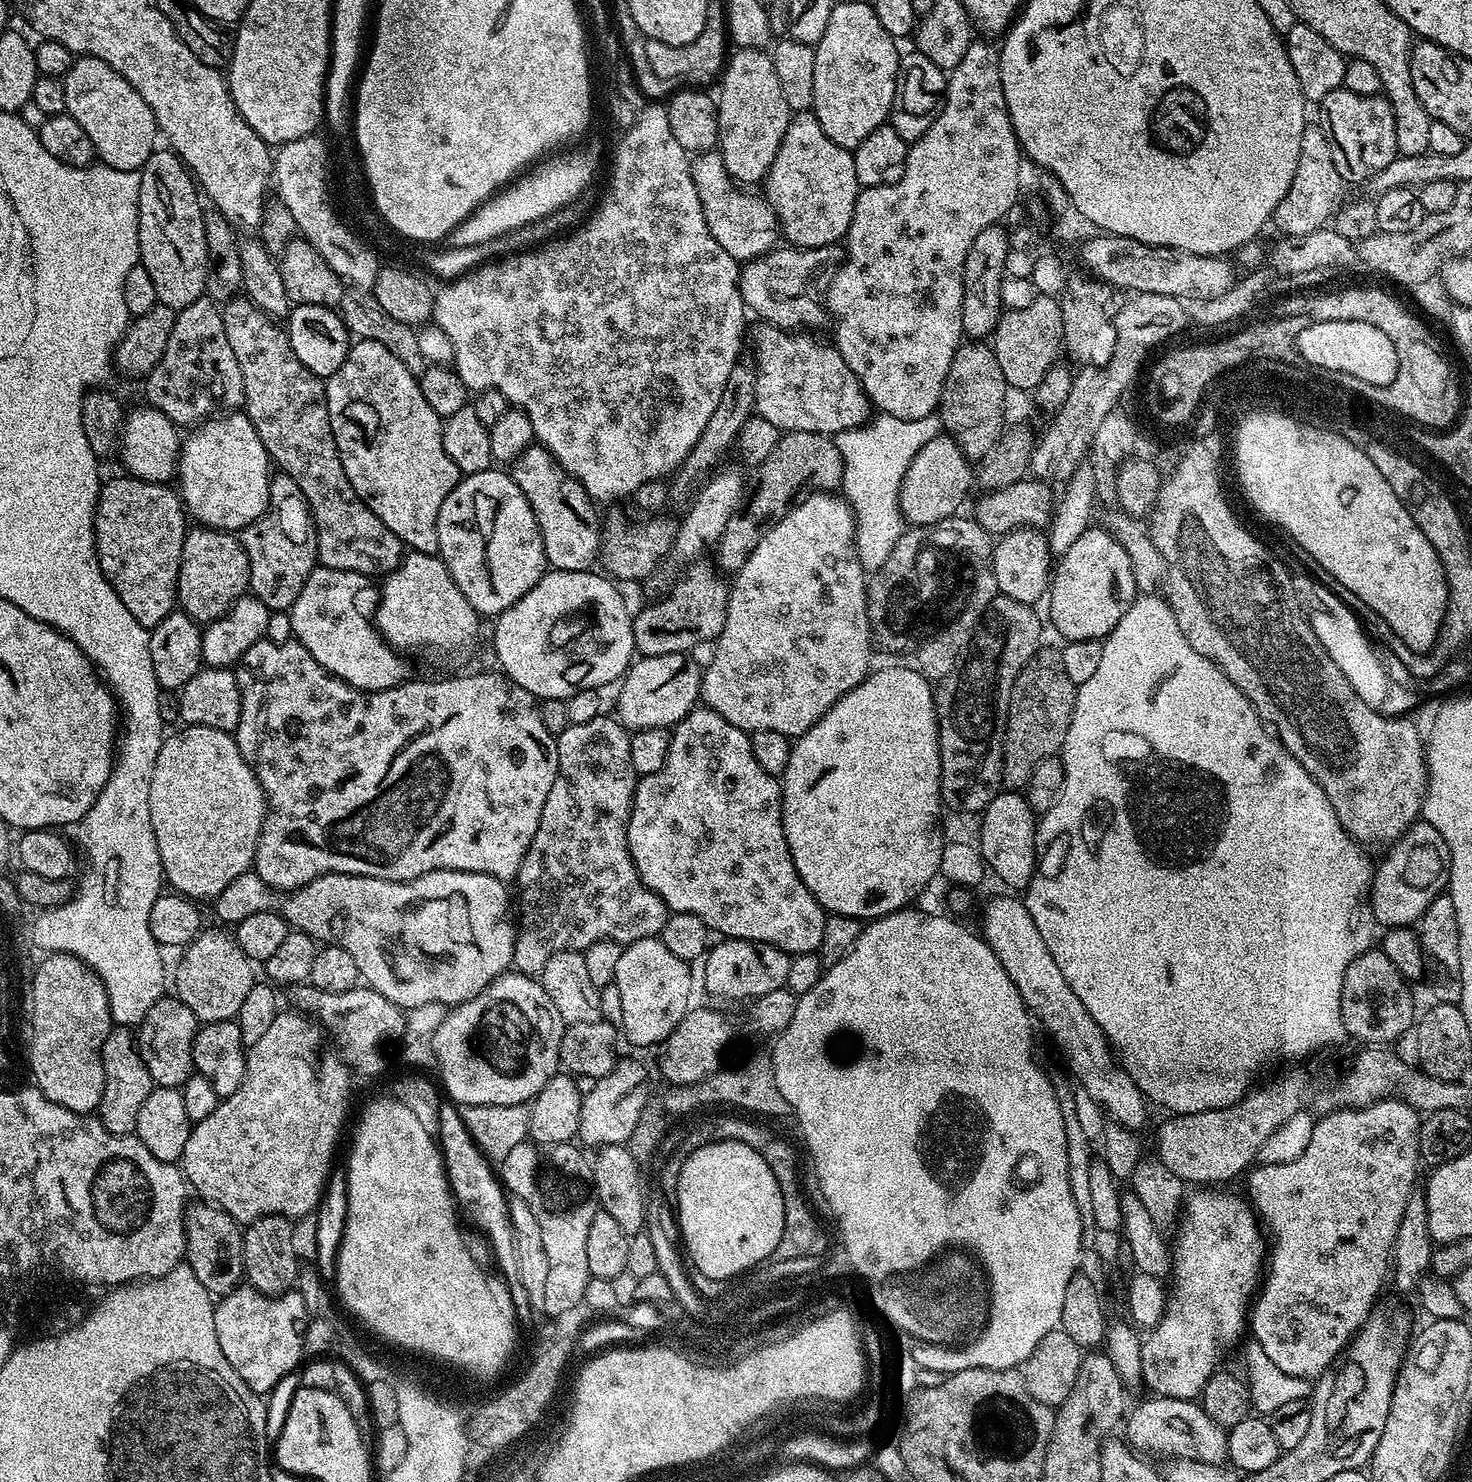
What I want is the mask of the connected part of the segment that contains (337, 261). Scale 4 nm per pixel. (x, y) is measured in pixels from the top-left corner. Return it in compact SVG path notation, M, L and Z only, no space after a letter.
M320 134L303 136L279 145L274 152L274 180L280 183L278 198L294 214L299 235L312 244L318 254L338 274L345 285L370 290L382 267L377 249L363 235L351 232L328 201L328 148Z

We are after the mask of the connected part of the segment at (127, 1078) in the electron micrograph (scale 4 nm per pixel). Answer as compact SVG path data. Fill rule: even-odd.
M113 1027L112 1032L102 1042L100 1047L102 1058L102 1070L104 1071L104 1089L98 1109L98 1118L110 1134L119 1136L131 1136L136 1131L138 1122L138 1110L142 1110L142 1102L150 1098L154 1087L150 1078L150 1070L140 1057L140 1049L136 1047L136 1037L127 1027Z

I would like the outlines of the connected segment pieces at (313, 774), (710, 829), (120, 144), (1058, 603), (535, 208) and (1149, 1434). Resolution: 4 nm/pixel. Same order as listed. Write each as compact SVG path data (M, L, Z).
M273 638L254 642L246 654L242 654L234 671L242 698L242 714L234 733L236 745L254 770L268 801L268 814L264 817L262 834L256 847L254 871L266 882L287 894L306 886L310 881L328 872L341 872L351 876L373 876L383 880L413 880L427 872L454 870L490 874L505 882L515 881L520 873L522 858L538 830L542 818L542 806L546 806L546 794L554 786L558 774L558 750L556 737L542 726L537 697L525 688L496 672L476 672L473 676L452 676L449 680L415 680L409 678L397 688L381 692L363 692L350 686L345 680L332 676L294 638L279 644Z
M697 706L693 708L690 715L682 721L681 724L675 725L671 729L672 741L670 742L670 754L666 754L666 762L662 766L662 770L658 770L658 774L650 774L649 776L639 777L636 781L636 793L634 794L634 802L632 803L632 813L630 814L630 822L628 823L628 849L632 855L634 866L638 870L638 874L642 878L644 885L654 894L658 894L658 898L662 898L662 902L667 906L669 913L685 912L686 914L698 914L698 918L702 918L702 922L706 922L706 926L713 932L724 938L731 938L737 942L755 942L756 944L769 944L770 946L778 946L783 952L789 954L799 954L802 952L816 952L822 942L822 930L826 913L824 907L816 901L814 894L810 894L810 890L802 882L802 878L798 878L798 870L794 866L794 858L790 858L790 850L786 842L786 834L784 833L784 802L782 799L782 784L779 779L770 774L766 774L766 770L762 770L762 766L758 766L758 758L754 758L754 750L752 749L752 738L749 733L739 729L738 726L731 725L724 717L720 717L714 709L705 706Z
M93 56L73 59L70 70L62 79L66 90L67 115L72 116L74 122L82 126L82 130L86 130L86 135L94 146L99 163L114 170L139 172L158 148L156 119L150 106L142 98L142 94L138 94L138 90L134 90L134 86L130 86L130 82L126 82L126 78L118 74L118 70L114 70L109 64Z
M1089 526L1082 538L1055 561L1046 605L1053 626L1064 635L1065 641L1103 641L1118 626L1122 614L1126 614L1137 595L1134 570L1126 550L1103 527Z
M592 138L585 146L574 149L569 149L569 154L555 153L521 173L511 184L499 190L456 226L446 238L447 245L449 247L480 245L518 227L529 227L530 224L574 203L593 184L600 172L602 146Z
M1159 1394L1138 1405L1127 1413L1123 1421L1123 1439L1137 1453L1158 1454L1163 1458L1210 1462L1211 1464L1228 1464L1228 1429L1218 1426L1210 1414L1196 1400L1170 1398Z

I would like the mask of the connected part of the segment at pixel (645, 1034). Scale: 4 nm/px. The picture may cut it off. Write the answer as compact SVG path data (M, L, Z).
M654 936L635 940L623 949L614 979L619 989L619 996L622 997L623 1039L625 1036L636 1048L648 1048L651 1044L663 1045L668 1035L678 1026L678 1022L682 1022L682 1018L690 1011L688 999L692 996L692 972L688 968L691 968L689 961L674 958L674 954L670 954L664 943Z

